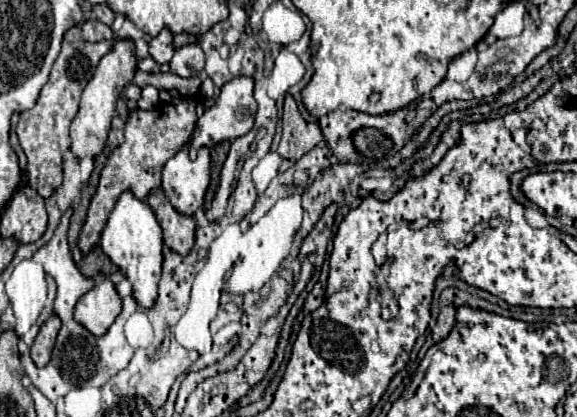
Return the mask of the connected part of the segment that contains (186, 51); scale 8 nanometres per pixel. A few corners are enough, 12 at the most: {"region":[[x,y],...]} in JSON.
{"region":[[188,44],[174,52],[172,74],[192,78],[204,70],[204,50]]}

